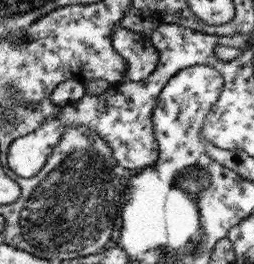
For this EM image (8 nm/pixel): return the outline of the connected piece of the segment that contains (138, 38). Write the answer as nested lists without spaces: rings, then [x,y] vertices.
[[[116,26],[112,37],[112,46],[126,62],[127,81],[139,82],[153,73],[159,64],[159,51],[153,47],[150,32],[135,32]]]

